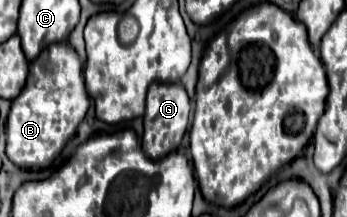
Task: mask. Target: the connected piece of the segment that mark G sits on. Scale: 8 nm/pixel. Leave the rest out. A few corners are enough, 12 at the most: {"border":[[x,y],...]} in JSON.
{"border":[[181,83],[147,93],[143,151],[161,159],[187,131],[191,101]]}

